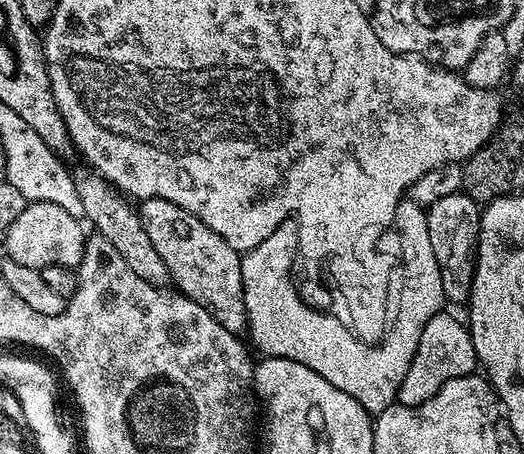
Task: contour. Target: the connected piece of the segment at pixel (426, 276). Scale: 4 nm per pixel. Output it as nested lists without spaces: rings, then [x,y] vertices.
[[[411,199],[400,201],[396,208],[394,229],[404,229],[404,233],[408,233],[408,262],[403,265],[407,276],[408,309],[404,309],[400,322],[393,325],[387,337],[376,344],[361,341],[348,326],[332,316],[331,312],[313,309],[311,305],[307,305],[297,286],[296,289],[292,286],[292,264],[297,264],[300,248],[300,230],[295,220],[289,219],[281,223],[274,231],[274,235],[270,235],[270,239],[262,239],[258,247],[249,249],[240,258],[240,274],[248,316],[246,333],[247,336],[252,336],[252,341],[261,349],[261,354],[264,357],[281,357],[294,359],[294,363],[306,363],[310,371],[318,371],[318,375],[322,375],[322,379],[328,380],[329,383],[334,383],[338,391],[354,395],[354,399],[362,403],[367,413],[373,415],[381,413],[399,398],[402,379],[406,379],[406,371],[410,371],[414,351],[418,351],[418,339],[422,339],[422,327],[426,327],[426,323],[430,323],[434,314],[441,312],[446,305],[442,271],[434,259],[434,246],[430,243],[430,231],[426,227],[425,206],[414,203]]]

